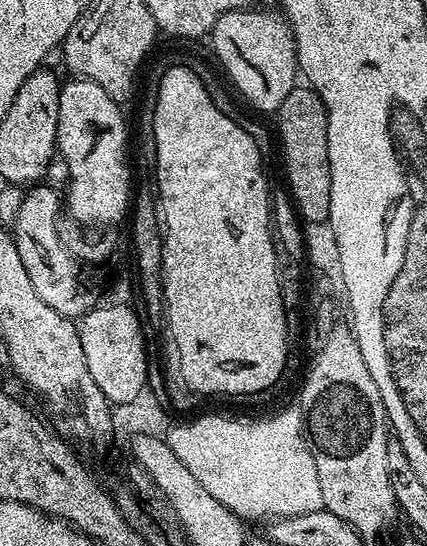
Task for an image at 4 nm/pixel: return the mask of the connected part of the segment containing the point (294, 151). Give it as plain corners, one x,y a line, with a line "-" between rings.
297,84
282,100
274,118
280,125
278,146
284,149
284,174
288,177
286,190
291,197
295,212
305,223
326,222
330,216
330,152
328,151
328,109
318,92
307,84

